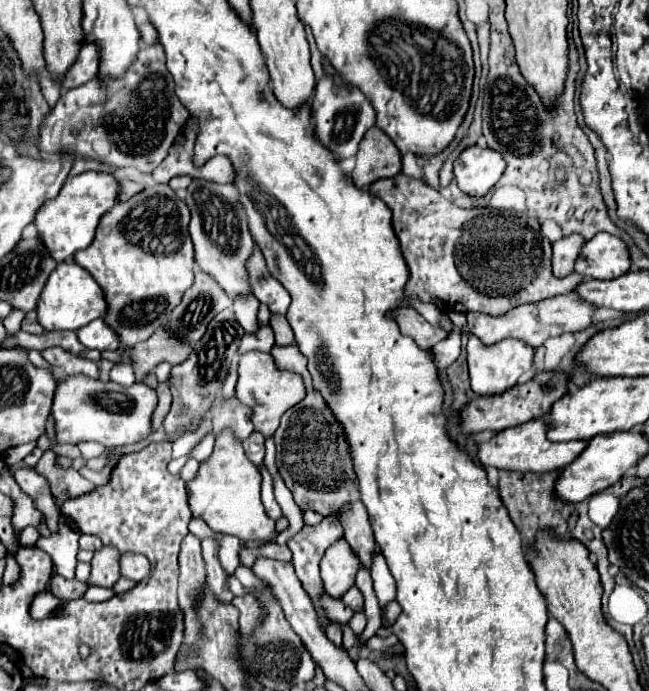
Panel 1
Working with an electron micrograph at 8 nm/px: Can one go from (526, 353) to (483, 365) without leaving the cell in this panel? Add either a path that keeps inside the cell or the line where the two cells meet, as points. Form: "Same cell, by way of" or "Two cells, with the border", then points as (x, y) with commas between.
Same cell, by way of (504, 365)

